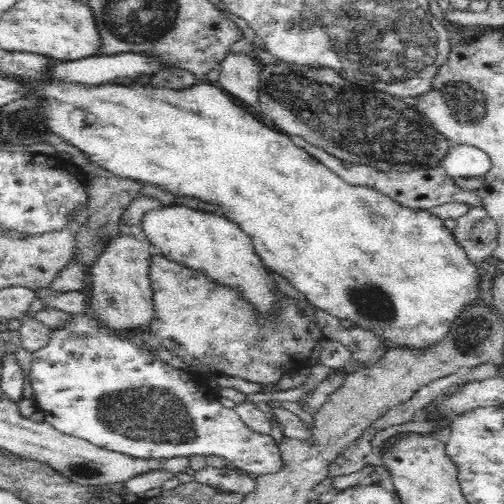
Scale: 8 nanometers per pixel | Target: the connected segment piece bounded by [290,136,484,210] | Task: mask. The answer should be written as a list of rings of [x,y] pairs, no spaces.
[[[290,136],[290,140],[294,145],[304,149],[311,154],[316,160],[325,164],[334,174],[337,174],[344,182],[354,186],[367,186],[374,189],[380,194],[389,196],[397,205],[409,209],[427,210],[429,208],[441,205],[442,203],[457,202],[466,204],[468,208],[483,207],[484,201],[475,190],[466,190],[456,185],[454,179],[447,174],[442,166],[434,166],[434,168],[417,168],[414,170],[404,170],[396,172],[390,170],[382,172],[377,168],[364,164],[354,164],[352,162],[340,160],[332,156],[329,152],[310,144],[301,136]]]

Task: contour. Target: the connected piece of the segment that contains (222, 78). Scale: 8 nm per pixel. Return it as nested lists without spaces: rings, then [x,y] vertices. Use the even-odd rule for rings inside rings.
[[[228,52],[221,64],[216,85],[243,102],[253,112],[260,112],[258,86],[260,68],[256,62],[244,54]]]

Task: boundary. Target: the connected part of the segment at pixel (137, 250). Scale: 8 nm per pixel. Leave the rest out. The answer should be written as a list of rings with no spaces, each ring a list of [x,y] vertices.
[[[119,231],[120,236],[112,238],[105,243],[104,249],[97,260],[88,268],[87,282],[92,286],[88,309],[95,315],[95,318],[107,329],[122,332],[122,330],[145,330],[145,326],[151,322],[153,316],[153,294],[150,287],[149,267],[152,260],[152,245],[146,236],[138,238],[126,236]]]

